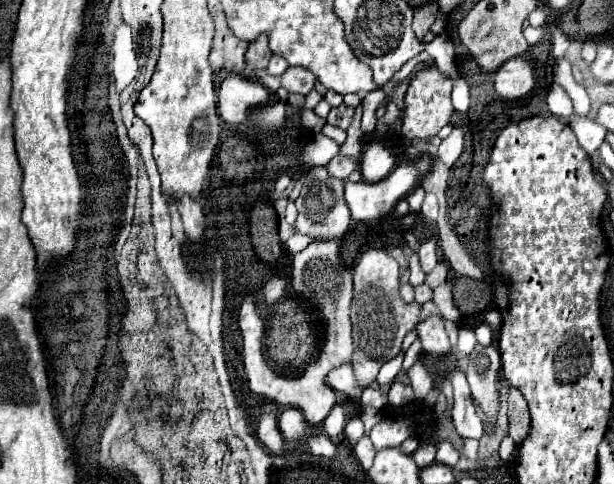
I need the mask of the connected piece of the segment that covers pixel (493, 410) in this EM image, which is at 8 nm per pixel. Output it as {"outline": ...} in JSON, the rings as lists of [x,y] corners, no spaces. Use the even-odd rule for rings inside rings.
{"outline":[[[476,344],[470,352],[470,366],[466,370],[468,384],[472,388],[472,398],[482,406],[488,416],[490,426],[496,424],[498,416],[498,370],[500,354],[494,346]]]}

